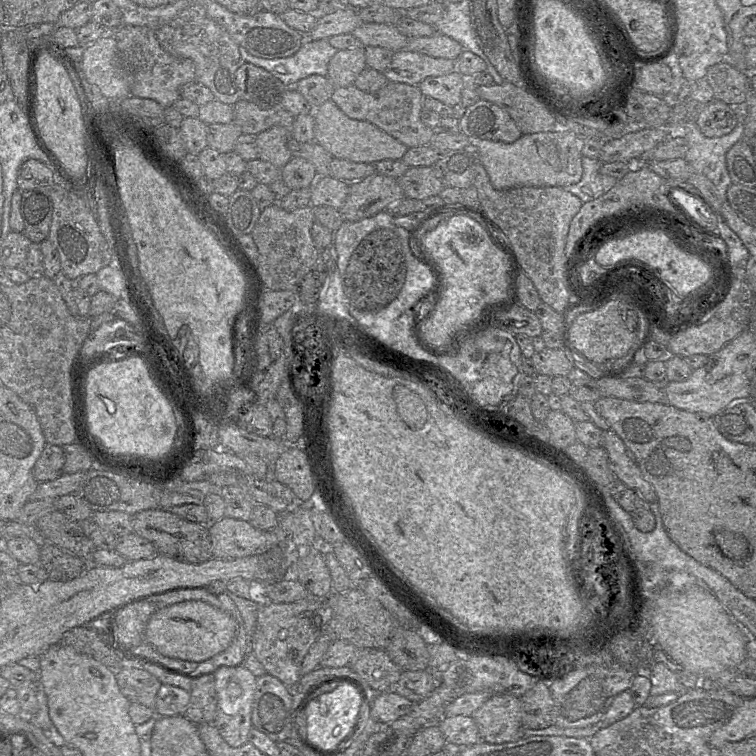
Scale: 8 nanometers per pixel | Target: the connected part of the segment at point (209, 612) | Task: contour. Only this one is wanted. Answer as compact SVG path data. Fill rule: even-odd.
M188 600L157 610L146 626L145 640L164 656L200 663L227 649L236 637L238 628L238 621L229 613L204 601Z

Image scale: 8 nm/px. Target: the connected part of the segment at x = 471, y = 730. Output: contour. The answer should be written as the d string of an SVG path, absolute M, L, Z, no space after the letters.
M446 716L438 725L446 743L462 748L480 741L478 727L472 716Z

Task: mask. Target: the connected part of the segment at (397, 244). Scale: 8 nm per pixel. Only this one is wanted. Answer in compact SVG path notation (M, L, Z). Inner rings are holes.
M390 229L370 232L350 257L343 275L343 288L351 305L361 311L378 312L399 294L406 278L406 259L399 237Z

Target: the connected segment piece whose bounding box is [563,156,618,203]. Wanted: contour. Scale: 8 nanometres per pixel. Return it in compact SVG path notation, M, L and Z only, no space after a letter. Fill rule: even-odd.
M582 156L582 177L575 184L565 185L565 191L577 196L582 203L592 201L609 191L617 179L600 173L602 162Z

